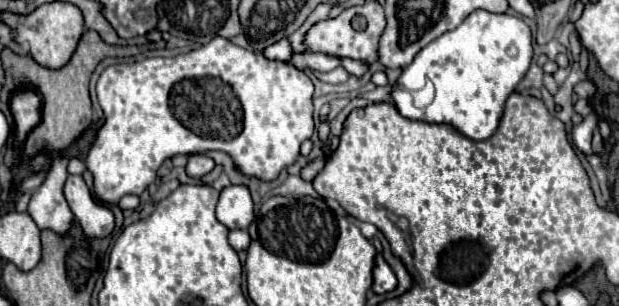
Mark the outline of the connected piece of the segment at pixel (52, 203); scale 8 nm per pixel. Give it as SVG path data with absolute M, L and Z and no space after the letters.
M55 157L51 173L45 177L41 187L33 191L29 201L29 215L37 227L49 227L57 233L69 231L73 221L73 213L63 197L63 183L69 175L67 163L69 159Z

